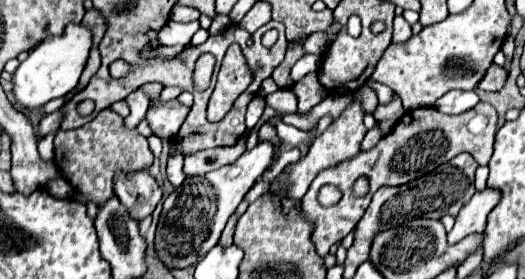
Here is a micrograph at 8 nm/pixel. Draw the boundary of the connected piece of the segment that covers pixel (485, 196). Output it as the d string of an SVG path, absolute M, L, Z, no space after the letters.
M486 186L484 190L476 192L472 196L472 200L456 216L454 228L452 228L452 232L448 232L448 244L456 244L462 238L466 238L468 234L484 232L488 214L492 212L492 208L498 202L500 202L500 190L496 190L492 186Z

